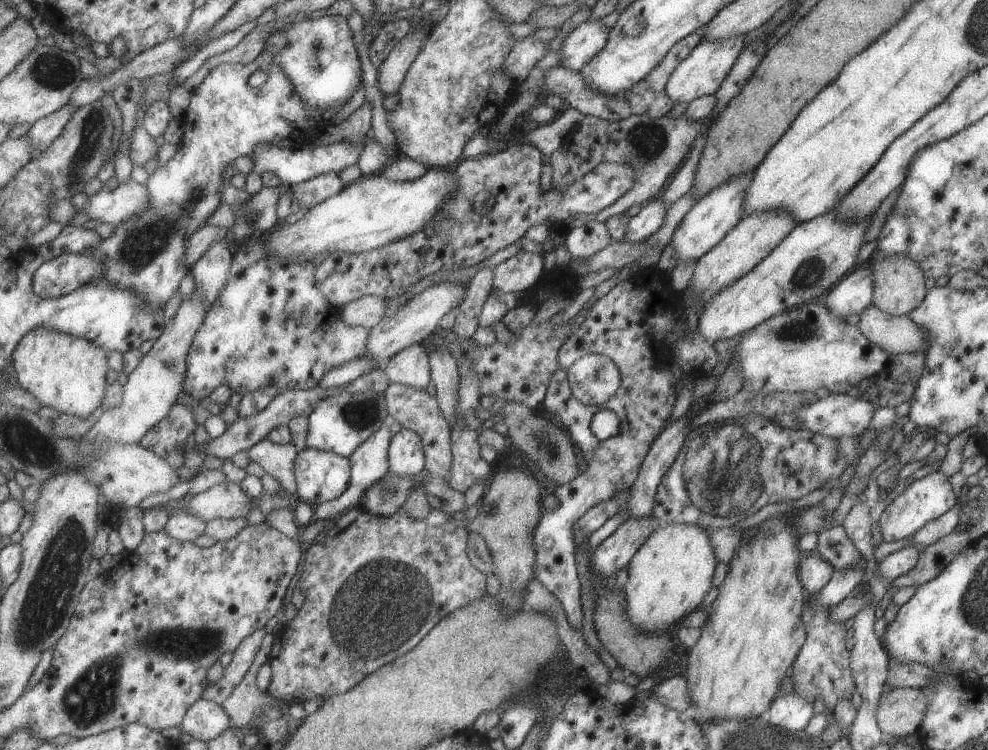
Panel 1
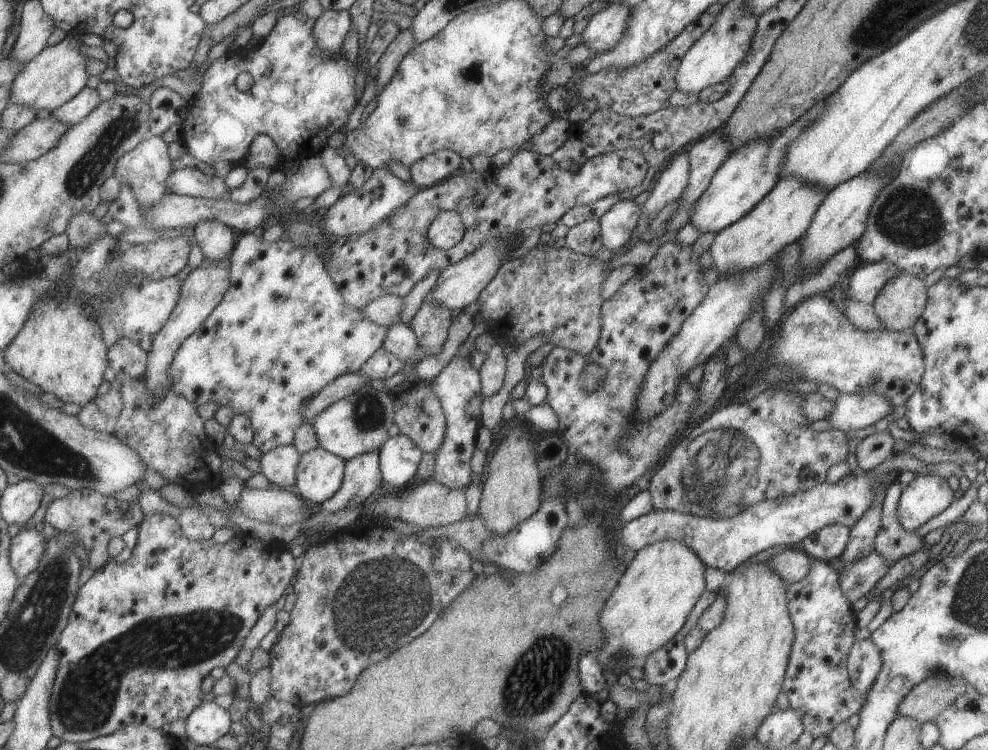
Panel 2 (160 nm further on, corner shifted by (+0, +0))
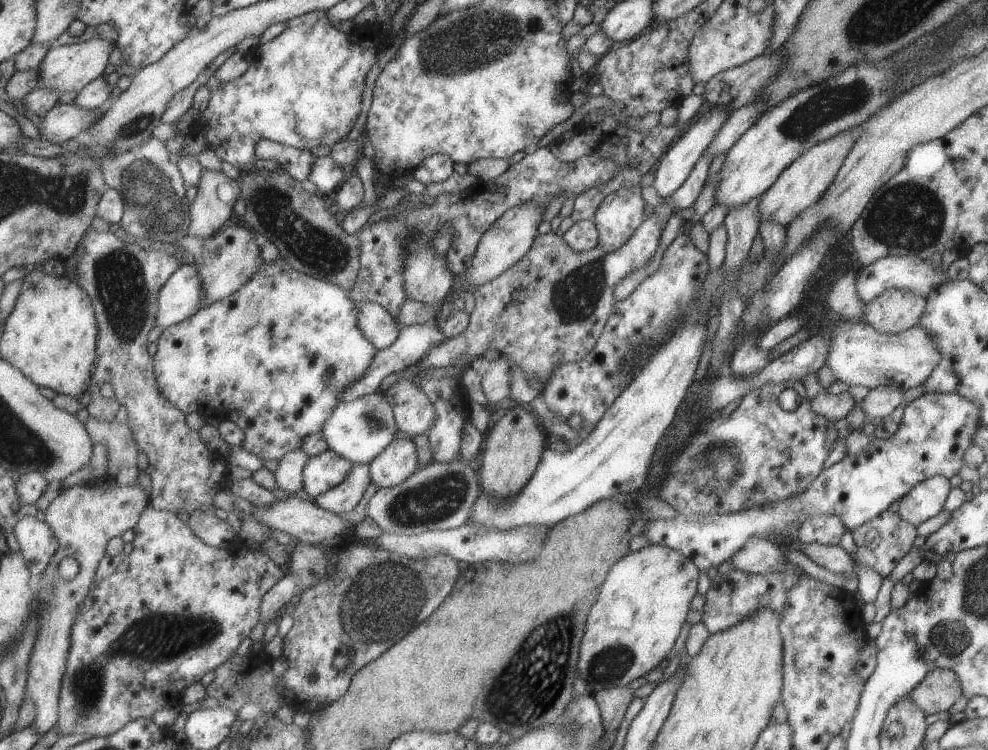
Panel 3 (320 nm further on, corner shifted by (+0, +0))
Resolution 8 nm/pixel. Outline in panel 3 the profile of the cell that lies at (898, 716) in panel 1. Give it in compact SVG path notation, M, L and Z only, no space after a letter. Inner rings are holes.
M948 669L929 672L909 694L924 716L947 711L962 695L957 676Z

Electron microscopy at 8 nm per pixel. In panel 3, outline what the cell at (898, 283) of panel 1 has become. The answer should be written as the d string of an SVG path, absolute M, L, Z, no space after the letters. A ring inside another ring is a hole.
M905 288L885 290L866 304L863 322L876 332L898 334L919 325L925 300L923 296Z

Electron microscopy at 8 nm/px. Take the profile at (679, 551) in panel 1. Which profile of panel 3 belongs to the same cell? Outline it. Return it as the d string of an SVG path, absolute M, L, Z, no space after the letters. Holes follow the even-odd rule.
M664 545L645 546L613 564L597 601L589 610L579 646L576 674L585 682L589 692L595 694L607 688L626 686L656 668L663 658L669 656L681 626L686 621L691 600L697 594L698 574L699 571L689 558Z

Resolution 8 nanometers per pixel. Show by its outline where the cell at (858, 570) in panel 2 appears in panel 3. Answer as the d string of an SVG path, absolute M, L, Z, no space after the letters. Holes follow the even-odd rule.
M801 544L801 552L818 566L835 574L853 574L855 562L853 558L841 549L841 546L823 546L813 544Z

